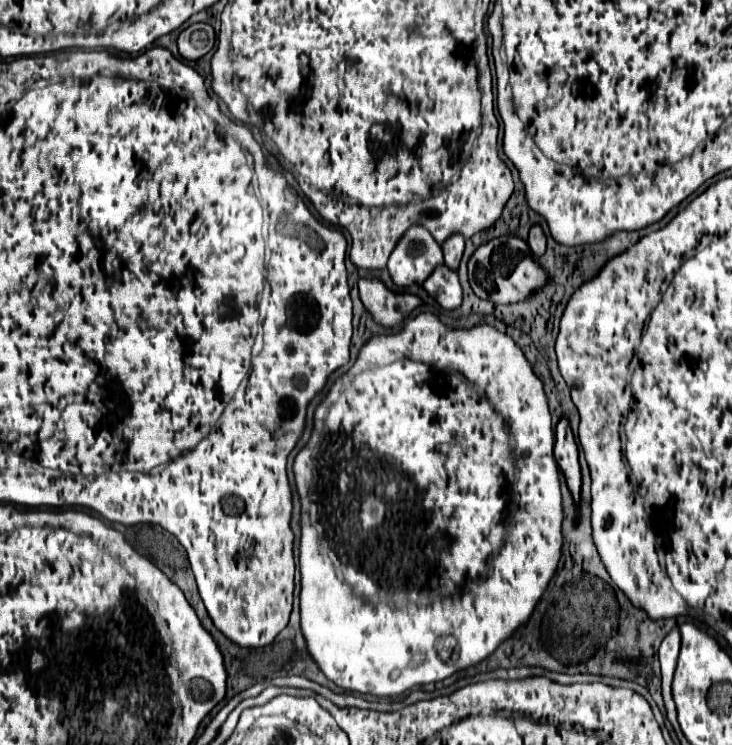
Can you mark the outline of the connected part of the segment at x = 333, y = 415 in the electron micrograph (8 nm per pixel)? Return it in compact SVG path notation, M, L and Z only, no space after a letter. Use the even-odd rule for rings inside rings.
M434 313L416 315L414 319L406 321L404 327L398 333L380 333L376 337L370 337L366 341L366 345L360 349L358 359L350 367L350 371L340 375L336 381L350 381L350 385L328 407L328 413L326 413L326 419L324 419L324 429L322 429L320 437L314 443L310 439L308 445L296 455L294 465L292 465L294 479L296 479L296 491L300 495L300 507L302 507L302 511L300 511L300 585L302 585L302 589L300 589L300 629L302 629L302 635L304 635L306 649L308 649L310 657L316 661L320 671L336 687L340 687L344 691L356 691L356 693L362 693L362 695L390 697L392 699L392 697L404 695L406 691L418 687L418 685L430 685L430 683L444 681L446 677L454 675L456 671L478 665L480 661L490 657L506 641L506 637L512 637L512 633L516 633L516 629L520 629L520 625L524 625L524 621L528 621L528 617L532 617L532 609L536 609L536 601L540 601L540 597L544 595L544 589L548 587L550 579L556 575L556 565L560 563L560 549L562 549L562 543L564 543L564 535L562 535L564 511L562 511L562 491L560 491L560 467L556 465L554 455L552 455L552 447L554 447L552 415L550 415L550 409L548 409L548 397L544 393L542 381L536 377L536 373L532 371L530 361L526 359L526 355L522 353L522 349L514 343L514 339L510 335L498 331L490 323L480 323L480 325L474 325L470 329L452 329L452 327L444 325ZM496 409L512 409L512 417L508 417L508 421L506 421L504 417L500 417L500 413L496 413Z

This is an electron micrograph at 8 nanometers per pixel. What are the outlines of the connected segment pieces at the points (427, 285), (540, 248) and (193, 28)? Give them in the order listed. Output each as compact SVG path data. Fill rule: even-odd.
M438 265L432 271L432 275L424 281L424 289L434 295L444 309L456 309L462 303L462 287L458 283L458 275L446 265Z
M536 225L530 229L530 237L528 237L528 245L532 249L532 253L536 257L542 257L544 251L546 251L546 235L542 233L542 227Z
M194 23L178 35L178 51L184 59L196 61L204 57L216 43L214 27L208 23Z

